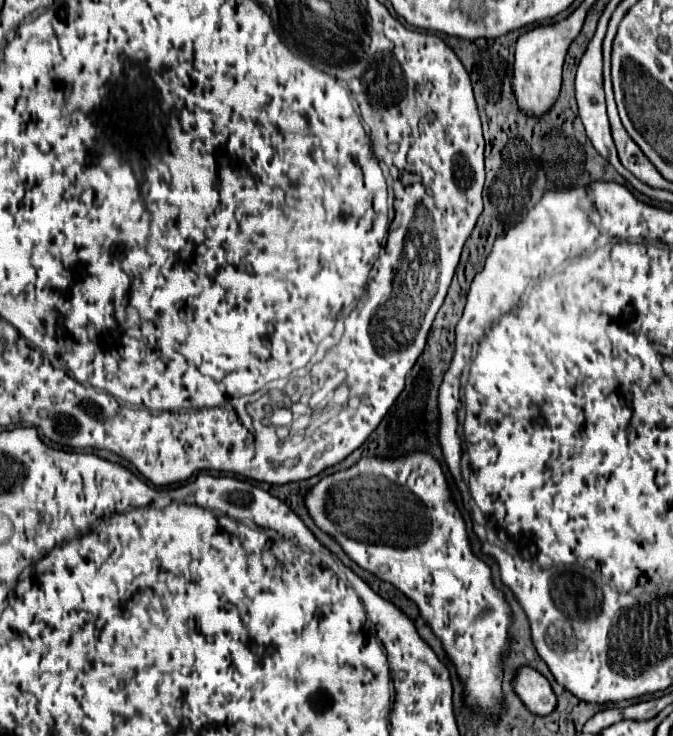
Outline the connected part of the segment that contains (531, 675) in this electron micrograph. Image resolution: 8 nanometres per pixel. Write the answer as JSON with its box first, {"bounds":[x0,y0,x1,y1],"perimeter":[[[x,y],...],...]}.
{"bounds":[515,666,557,716],"perimeter":[[[529,666],[519,670],[515,678],[515,692],[537,716],[547,716],[557,708],[557,696],[547,678]]]}

